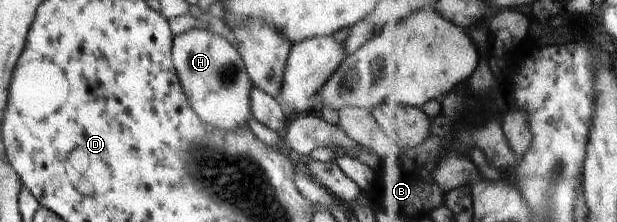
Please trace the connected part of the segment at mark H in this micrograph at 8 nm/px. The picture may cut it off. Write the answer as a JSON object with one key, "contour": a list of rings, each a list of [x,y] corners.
{"contour":[[[192,29],[173,37],[171,58],[190,108],[198,118],[218,128],[236,130],[252,118],[250,90],[254,87],[236,45],[204,29]]]}

